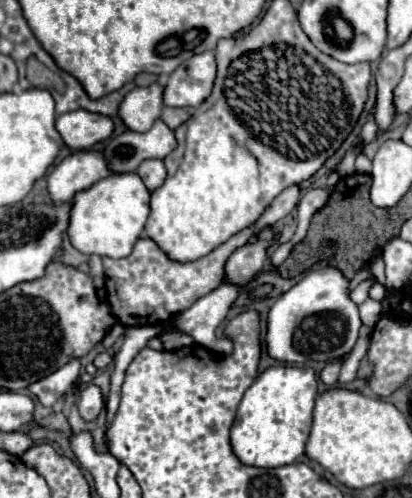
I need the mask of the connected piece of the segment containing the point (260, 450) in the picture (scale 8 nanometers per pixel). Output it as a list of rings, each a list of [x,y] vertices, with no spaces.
[[[272,366],[264,370],[246,390],[230,432],[230,444],[236,458],[246,466],[278,468],[294,464],[304,454],[312,428],[316,398],[316,374],[302,366]]]

